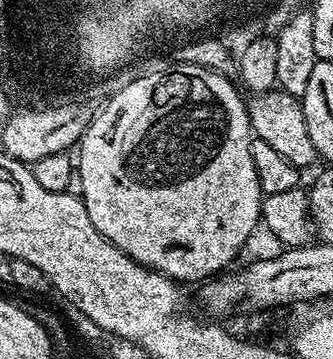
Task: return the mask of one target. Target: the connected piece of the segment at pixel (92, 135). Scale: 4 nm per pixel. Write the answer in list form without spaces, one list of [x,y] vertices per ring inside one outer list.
[[[176,63],[173,69],[164,69],[161,73],[133,76],[132,81],[126,83],[126,87],[122,87],[107,98],[108,102],[105,103],[104,110],[97,117],[95,114],[89,120],[78,142],[78,150],[80,149],[78,170],[83,182],[80,200],[86,207],[86,215],[90,215],[90,223],[94,223],[94,227],[98,227],[98,231],[102,231],[102,235],[110,239],[110,243],[114,243],[123,253],[130,255],[130,259],[134,259],[148,269],[165,273],[177,283],[200,280],[203,282],[205,279],[223,274],[229,268],[227,265],[239,255],[240,248],[251,239],[256,225],[258,229],[262,221],[266,194],[260,190],[258,171],[254,171],[252,154],[254,134],[248,118],[248,107],[245,98],[240,98],[241,90],[234,83],[232,86],[231,81],[224,76],[226,75],[223,72],[187,63]]]

